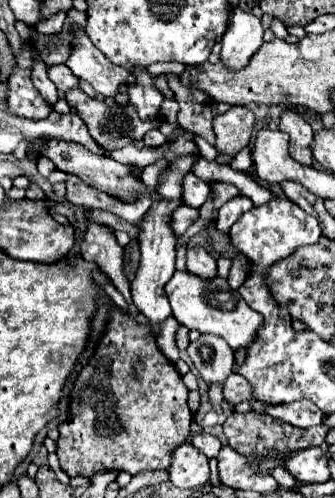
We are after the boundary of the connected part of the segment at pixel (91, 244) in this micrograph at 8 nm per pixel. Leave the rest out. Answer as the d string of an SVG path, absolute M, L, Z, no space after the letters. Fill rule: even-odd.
M91 222L87 226L87 234L81 244L81 256L85 260L99 264L99 268L109 276L113 286L125 296L127 308L129 308L127 314L131 318L141 314L141 312L137 312L137 308L131 300L131 284L127 282L127 278L123 274L123 248L117 244L117 240L109 228L105 228L103 224Z

